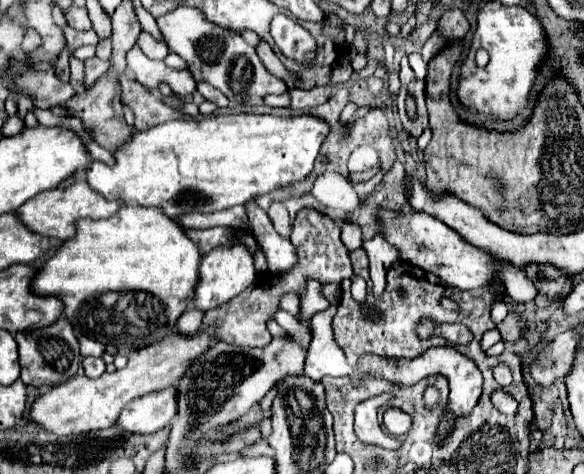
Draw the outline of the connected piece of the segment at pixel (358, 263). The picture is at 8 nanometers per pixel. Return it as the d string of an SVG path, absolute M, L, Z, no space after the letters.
M354 250L350 252L350 260L352 260L352 268L354 268L354 274L362 276L366 282L368 282L368 290L370 290L370 278L368 278L368 256L364 250Z

